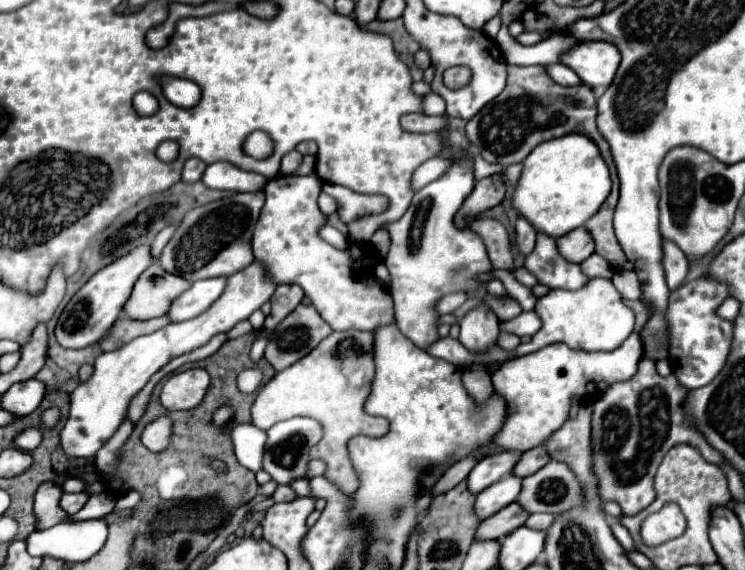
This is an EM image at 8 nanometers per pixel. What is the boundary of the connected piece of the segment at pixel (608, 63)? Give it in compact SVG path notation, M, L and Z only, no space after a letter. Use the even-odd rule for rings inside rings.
M581 41L561 55L561 63L573 69L585 85L609 87L619 67L621 55L607 41Z

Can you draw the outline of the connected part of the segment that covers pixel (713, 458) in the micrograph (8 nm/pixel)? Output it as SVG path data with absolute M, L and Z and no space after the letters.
M643 357L635 377L611 385L605 395L593 403L591 443L597 493L603 501L615 501L625 515L637 515L655 501L653 477L661 459L673 445L689 443L717 467L721 467L721 463L729 463L717 449L709 447L705 437L701 437L701 431L693 427L693 421L685 411L687 393L689 389L681 387L675 375L661 377L655 371L655 363Z

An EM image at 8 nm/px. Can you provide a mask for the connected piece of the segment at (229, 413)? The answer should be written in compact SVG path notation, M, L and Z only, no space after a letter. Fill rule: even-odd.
M223 405L221 406L213 415L213 423L215 425L223 425L227 423L234 414L234 409L232 407Z

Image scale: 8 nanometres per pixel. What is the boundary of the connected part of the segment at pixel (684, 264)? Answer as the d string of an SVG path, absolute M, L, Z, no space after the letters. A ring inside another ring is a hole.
M663 241L663 251L665 251L665 257L663 257L663 267L665 267L665 275L667 275L667 285L671 291L679 289L687 277L687 271L689 271L689 261L685 259L683 251L669 243L669 241Z

